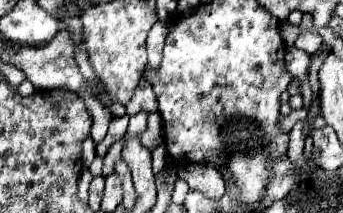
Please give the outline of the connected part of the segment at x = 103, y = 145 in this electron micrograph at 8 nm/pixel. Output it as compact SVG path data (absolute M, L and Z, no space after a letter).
M125 114L123 117L114 117L110 122L108 131L104 139L96 146L96 154L104 156L108 149L116 141L124 138L130 117Z

